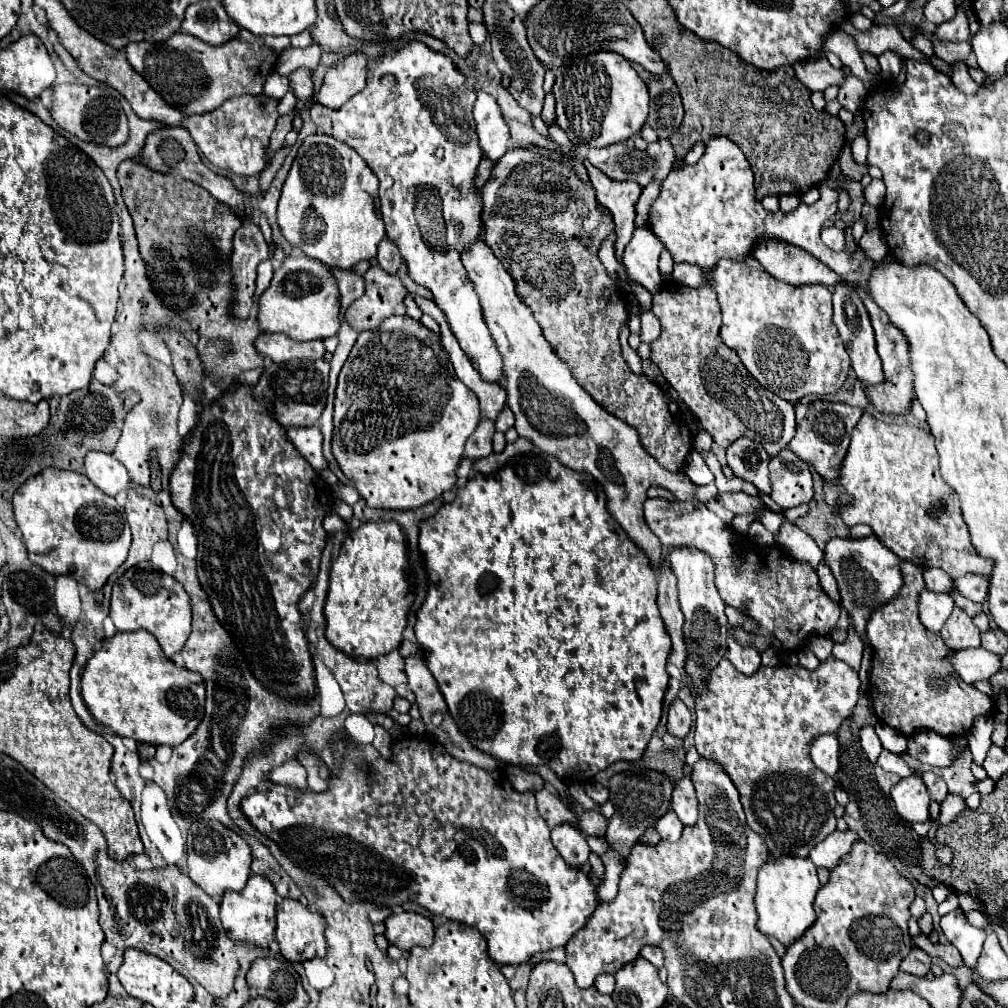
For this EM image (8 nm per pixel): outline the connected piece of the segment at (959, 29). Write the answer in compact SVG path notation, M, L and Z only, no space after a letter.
M957 11L957 15L945 23L941 23L935 35L943 41L967 41L969 39L969 21L965 11Z

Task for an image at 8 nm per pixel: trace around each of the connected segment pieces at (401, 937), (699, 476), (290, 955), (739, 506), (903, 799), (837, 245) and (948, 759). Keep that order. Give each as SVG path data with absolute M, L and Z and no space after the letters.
M395 911L385 921L385 937L391 945L397 945L403 951L411 947L429 947L433 943L433 921L413 911Z
M691 451L691 455L687 457L685 471L687 471L689 479L693 483L697 483L697 485L705 485L705 483L711 483L715 479L713 473L709 471L709 467L705 465L705 461L701 459L701 455L697 451Z
M281 899L277 905L277 943L289 961L307 961L327 955L325 919L295 899Z
M721 493L717 501L723 507L731 509L735 515L741 515L741 513L753 513L753 515L757 515L759 509L763 507L763 501L761 499L749 497L745 493Z
M911 775L907 779L901 779L893 789L891 797L895 801L897 813L907 819L909 823L915 821L927 821L929 819L929 803L931 797L927 793L927 787L919 775Z
M823 227L821 229L821 239L827 247L831 247L833 251L843 251L845 249L845 235L841 229L837 227Z
M921 729L909 737L909 755L931 767L949 767L953 765L955 745L945 735Z

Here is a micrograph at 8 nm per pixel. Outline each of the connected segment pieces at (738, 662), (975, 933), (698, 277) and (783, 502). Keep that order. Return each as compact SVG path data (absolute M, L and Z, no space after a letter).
M729 637L729 649L727 649L727 659L745 675L753 675L761 667L761 655L755 649L745 649L741 647L733 637Z
M953 911L941 917L941 929L945 937L959 949L959 953L965 959L965 965L973 967L975 961L979 959L979 953L983 951L985 931L969 925L961 911Z
M677 263L675 269L673 269L673 279L681 285L687 285L687 287L699 287L705 281L703 277L703 271L695 265L687 265L687 263Z
M783 449L777 457L769 461L773 493L771 499L781 505L781 509L791 509L813 499L813 479L809 465L793 455L791 449Z

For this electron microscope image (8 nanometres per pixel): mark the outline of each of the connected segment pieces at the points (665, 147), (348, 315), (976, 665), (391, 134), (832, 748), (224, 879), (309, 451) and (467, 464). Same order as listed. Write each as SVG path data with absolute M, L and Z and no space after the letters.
M657 139L655 145L647 147L647 155L655 161L655 181L663 181L675 163L675 151L667 139Z
M371 267L365 273L365 295L345 309L345 321L355 331L375 329L391 315L405 315L405 297L407 289L397 275L385 273L381 267Z
M983 647L961 649L949 661L965 683L989 681L1001 669L1001 657Z
M409 41L397 53L381 55L369 61L367 87L361 93L353 95L339 109L329 109L323 105L311 107L311 119L317 127L323 129L323 133L355 149L375 171L379 177L379 199L387 239L399 247L411 279L431 291L433 301L445 313L453 335L471 359L473 367L481 373L483 379L499 383L503 361L483 321L481 305L471 279L467 279L467 271L459 259L463 247L471 247L471 243L475 243L483 231L483 199L481 191L475 187L477 167L483 159L483 153L479 151L473 121L475 89L469 89L465 85L465 79L467 77L453 65L447 55L429 49L419 41Z
M821 735L811 743L811 761L827 775L835 775L839 769L839 741L835 735Z
M195 821L187 831L187 855L189 855L189 877L211 897L221 897L227 889L241 891L251 875L251 847L249 843L227 829L223 823L211 821Z
M289 427L287 435L313 469L327 469L327 461L321 453L323 433L319 427Z
M462 459L461 462L459 463L459 467L457 469L457 482L456 485L458 487L464 487L466 482L469 479L469 474L471 471L471 466L472 466L472 459Z

